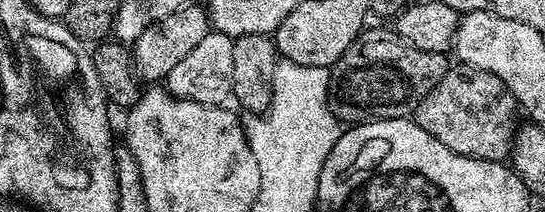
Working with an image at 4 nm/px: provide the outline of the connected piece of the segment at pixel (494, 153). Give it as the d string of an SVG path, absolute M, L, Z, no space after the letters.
M463 65L449 66L446 77L438 81L428 90L424 100L419 103L414 112L416 123L430 137L438 137L446 149L454 149L454 153L462 153L466 157L475 159L494 159L504 161L509 158L512 150L512 137L518 127L518 104L513 95L502 85L494 73L486 73L477 67L466 67Z

